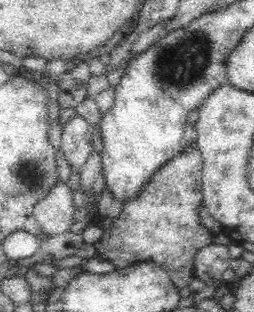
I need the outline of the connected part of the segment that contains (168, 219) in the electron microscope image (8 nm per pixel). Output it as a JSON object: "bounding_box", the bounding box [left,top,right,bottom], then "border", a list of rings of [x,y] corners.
{"bounding_box":[94,143,212,287],"border":[[[196,143],[185,145],[169,162],[155,170],[151,181],[130,202],[123,204],[123,212],[108,229],[103,230],[101,241],[94,244],[97,256],[113,262],[115,269],[128,267],[131,263],[151,261],[162,265],[169,273],[176,287],[186,287],[194,279],[193,264],[195,254],[212,244],[212,233],[200,222],[198,216],[202,206],[202,154]]]}

